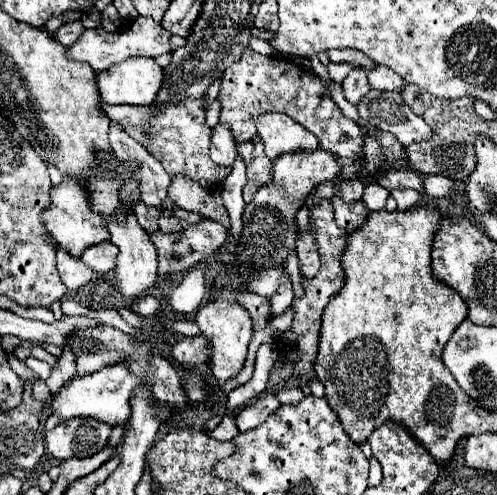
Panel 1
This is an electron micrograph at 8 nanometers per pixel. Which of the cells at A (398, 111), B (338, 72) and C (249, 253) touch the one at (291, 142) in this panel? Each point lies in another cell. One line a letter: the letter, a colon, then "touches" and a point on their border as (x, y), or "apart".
A: apart
B: apart
C: touches (295, 151)

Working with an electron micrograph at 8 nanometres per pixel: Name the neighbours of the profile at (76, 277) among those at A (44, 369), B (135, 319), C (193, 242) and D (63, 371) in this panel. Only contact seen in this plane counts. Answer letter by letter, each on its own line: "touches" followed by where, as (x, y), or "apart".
A: apart
B: apart
C: apart
D: apart

